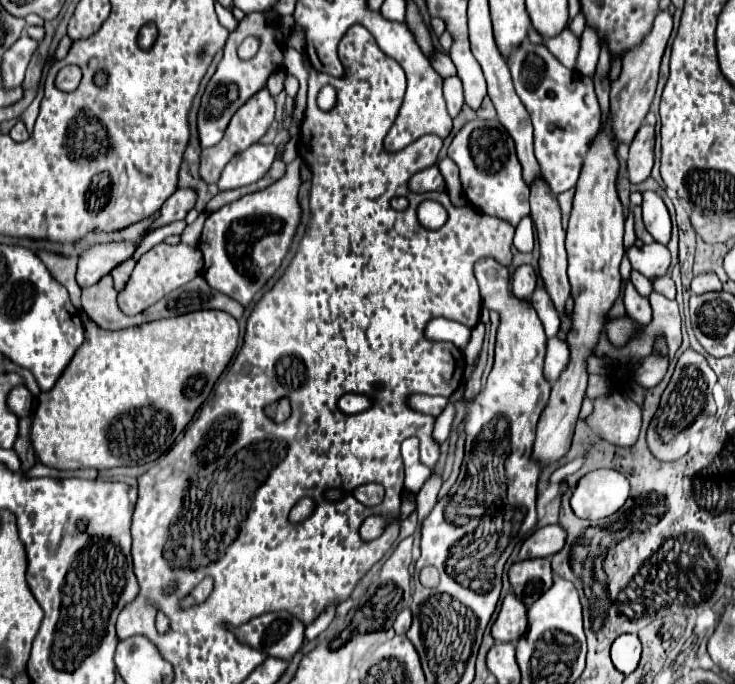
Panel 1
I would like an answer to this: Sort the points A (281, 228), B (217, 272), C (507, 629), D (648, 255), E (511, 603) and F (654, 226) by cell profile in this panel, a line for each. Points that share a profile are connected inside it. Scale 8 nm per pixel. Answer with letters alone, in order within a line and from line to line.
A B
C E
D
F

